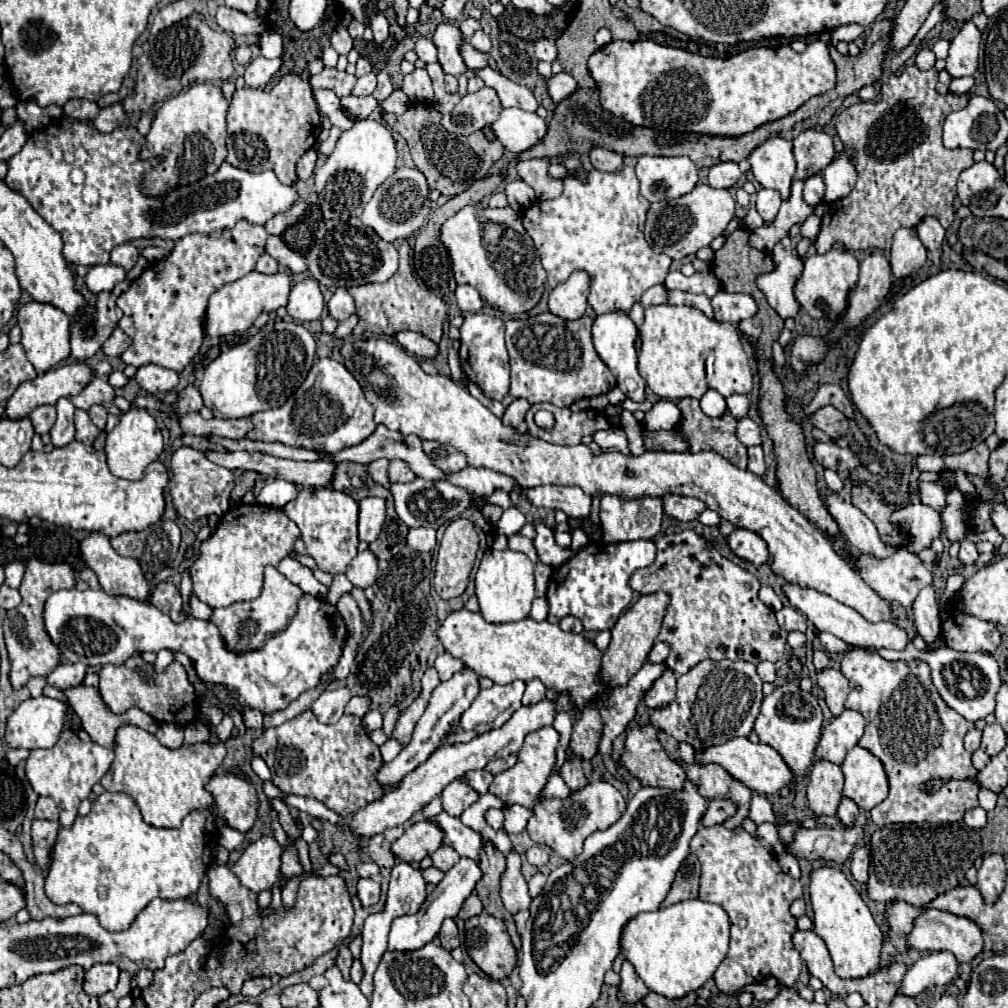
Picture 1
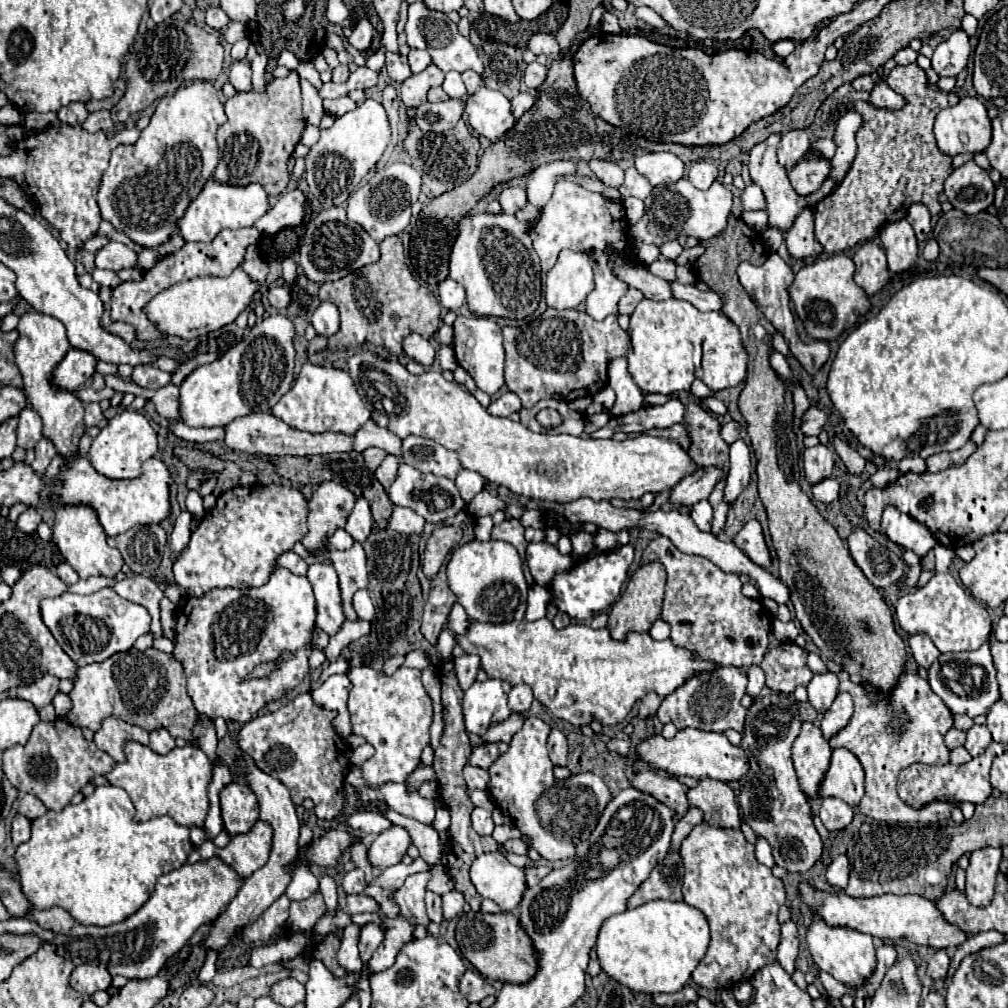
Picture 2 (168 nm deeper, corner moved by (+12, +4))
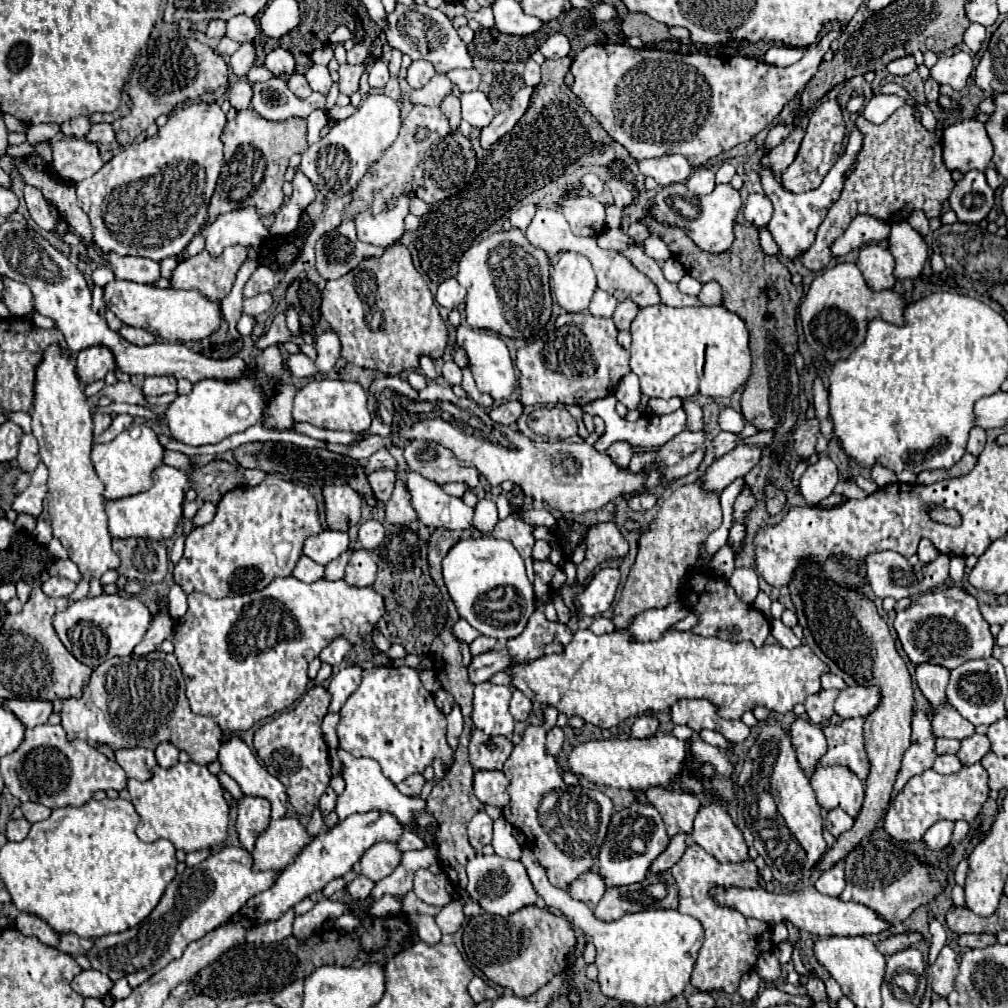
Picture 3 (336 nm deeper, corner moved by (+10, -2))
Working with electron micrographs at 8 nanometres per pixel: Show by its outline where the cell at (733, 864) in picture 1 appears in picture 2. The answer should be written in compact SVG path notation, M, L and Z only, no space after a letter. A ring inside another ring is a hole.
M698 824L690 832L690 836L682 842L680 856L684 864L684 880L682 880L684 902L698 908L706 916L712 936L706 956L692 972L692 980L702 988L732 988L742 980L750 980L758 968L776 960L776 946L780 942L780 924L776 916L778 908L786 900L782 880L774 878L772 870L756 860L754 846L746 842L740 830L732 828L714 828Z

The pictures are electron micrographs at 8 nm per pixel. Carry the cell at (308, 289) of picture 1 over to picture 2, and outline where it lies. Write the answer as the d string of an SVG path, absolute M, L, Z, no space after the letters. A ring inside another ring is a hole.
M270 288L266 298L274 308L286 308L292 302L292 294L288 292L288 288Z

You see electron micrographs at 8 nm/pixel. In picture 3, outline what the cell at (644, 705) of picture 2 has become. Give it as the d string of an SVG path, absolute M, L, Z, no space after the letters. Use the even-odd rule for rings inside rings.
M642 714L632 726L632 738L648 738L656 732L656 728L658 728L658 718L654 718L652 714Z

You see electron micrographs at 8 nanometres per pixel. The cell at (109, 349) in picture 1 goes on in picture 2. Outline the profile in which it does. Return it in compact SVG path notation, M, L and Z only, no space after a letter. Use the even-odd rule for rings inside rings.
M112 322L106 330L112 332L112 334L116 334L116 336L122 336L122 340L126 340L128 344L132 344L132 342L136 340L136 330L134 330L134 326L130 326L130 324L126 324L126 322Z

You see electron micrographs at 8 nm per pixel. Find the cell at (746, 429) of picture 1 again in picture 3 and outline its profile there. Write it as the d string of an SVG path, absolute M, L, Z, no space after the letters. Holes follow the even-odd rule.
M720 432L720 434L712 440L712 444L714 444L714 454L716 454L716 458L720 458L720 456L732 452L732 450L738 446L738 436L732 434L732 432Z

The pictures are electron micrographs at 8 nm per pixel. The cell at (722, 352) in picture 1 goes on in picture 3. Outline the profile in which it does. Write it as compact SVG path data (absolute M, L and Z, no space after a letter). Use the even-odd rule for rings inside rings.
M666 304L646 306L640 308L630 332L630 368L640 378L642 394L648 398L692 398L698 394L701 377L700 394L722 398L732 396L750 378L752 356L748 348L748 330L736 314L728 312L722 305L684 308L672 308Z

